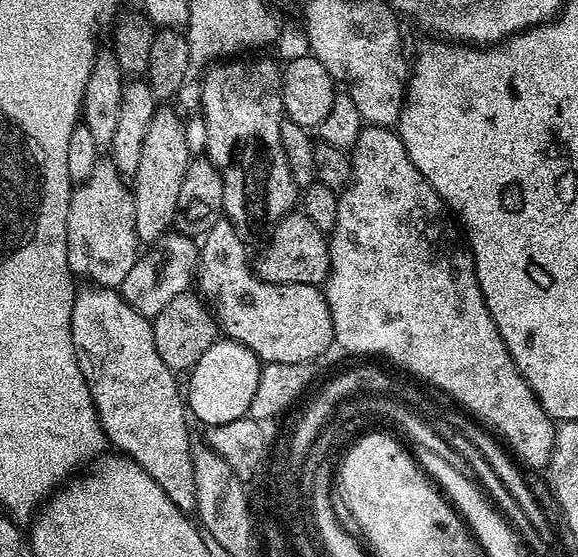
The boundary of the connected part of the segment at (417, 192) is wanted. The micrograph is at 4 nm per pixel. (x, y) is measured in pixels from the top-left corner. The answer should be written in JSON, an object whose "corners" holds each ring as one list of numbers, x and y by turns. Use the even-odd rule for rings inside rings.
{"corners":[[365,126,361,130,360,136,357,137,355,145,350,149,350,158,352,160,352,180,348,186,339,192,340,200,338,201,338,221,334,225,334,229,330,233,330,238,328,239,328,256,330,257,330,265,328,266,328,278,324,280,322,284,322,290,324,292,324,299,328,303,328,308,330,309,330,317,332,318,332,324,334,325,334,343,338,348,341,347,344,351,353,351,356,355,385,355,384,359,391,361,393,357,406,357,406,364,408,363,408,357,412,357,412,368,408,371,411,373,416,367,416,361,446,361,446,371,462,371,462,385,468,385,478,389,482,389,484,395,520,395,520,399,524,399,524,411,536,411,536,429,538,429,538,439,555,439,557,424,550,418,546,413,546,409,542,409,542,405,538,401,538,397,530,389,530,385,522,377,522,373,516,367,514,361,510,357,510,353,506,349,506,345,502,341,502,337,498,333,498,325,494,325,494,317,490,317,490,309,486,309,486,301,482,297,482,289,478,285,478,277,476,276,476,266,472,260,472,252,467,246,462,242,461,236,458,234,457,228,454,226,453,220,450,218,449,212,444,206,444,201,441,199,439,193,432,188,430,181,426,181,426,177,422,177,420,170,414,165,414,161,410,161,410,157,406,153,406,149,402,145,399,134,395,130,386,127,377,126]]}

